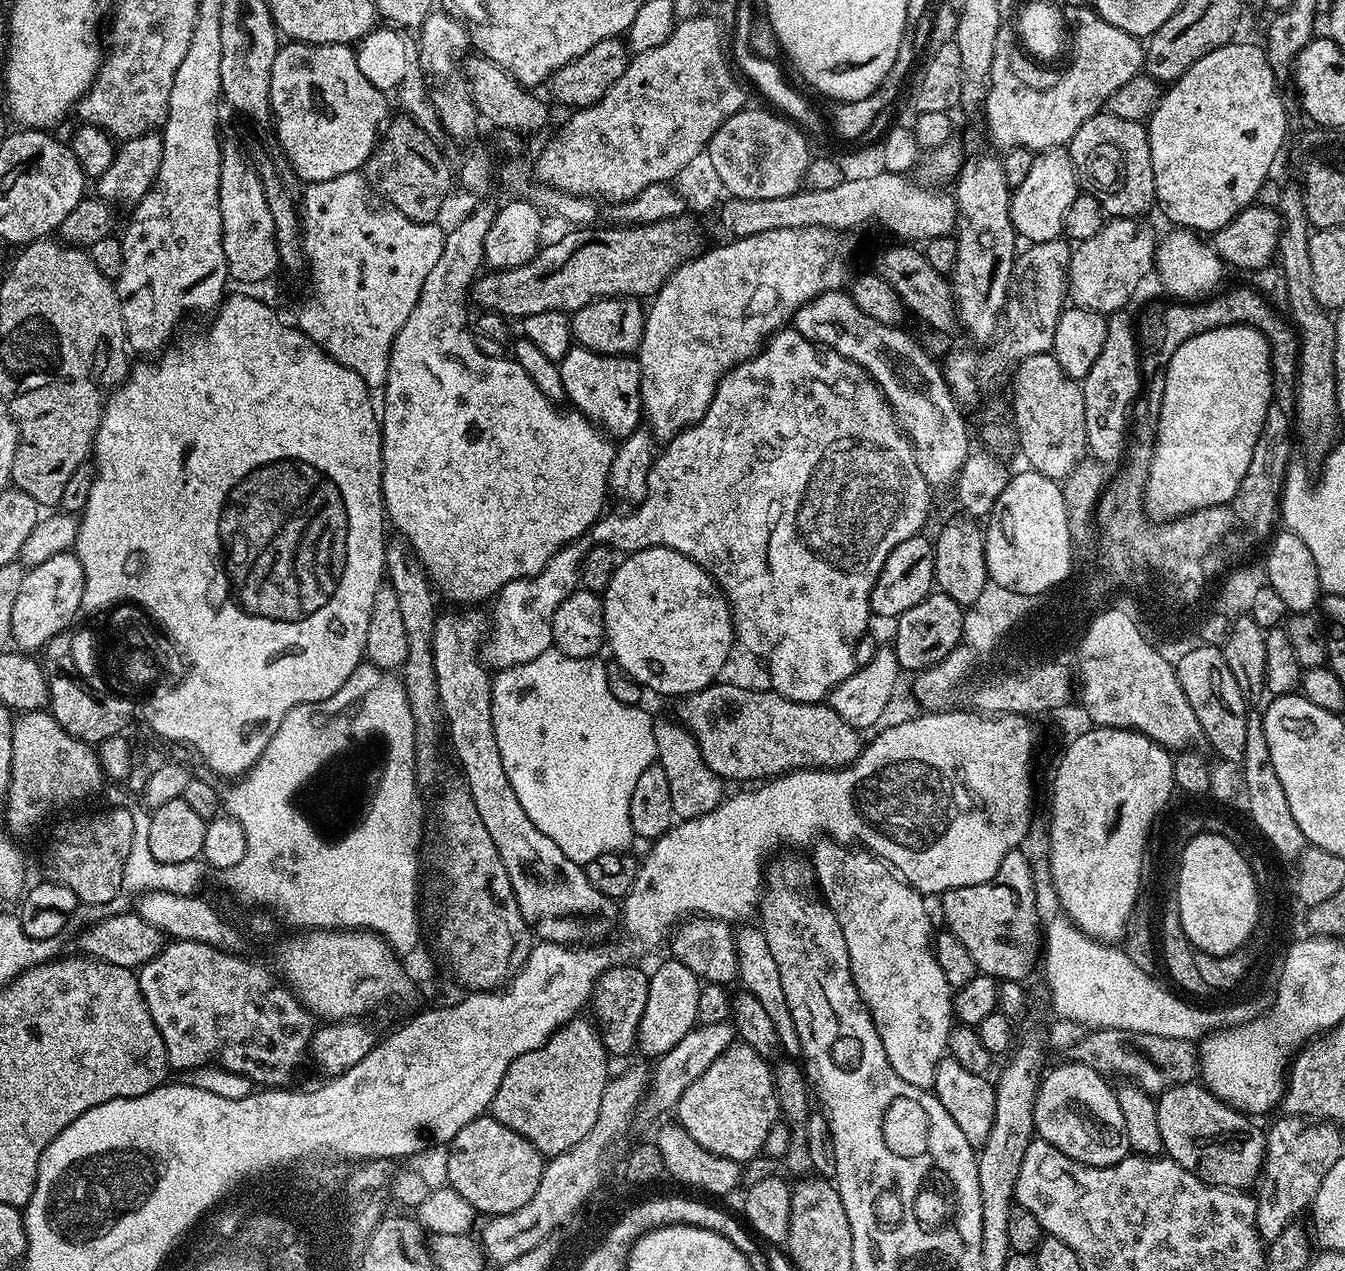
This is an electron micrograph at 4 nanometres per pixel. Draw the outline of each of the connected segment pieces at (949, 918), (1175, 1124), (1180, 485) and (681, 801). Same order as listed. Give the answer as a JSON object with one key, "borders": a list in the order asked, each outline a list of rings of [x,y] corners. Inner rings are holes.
{"borders":[[[[1017,850],[1015,852],[1008,852],[1006,858],[1002,858],[1002,866],[998,866],[998,874],[994,874],[994,878],[990,878],[990,882],[982,882],[978,886],[962,886],[955,888],[949,892],[943,893],[939,897],[940,908],[944,911],[944,920],[947,931],[954,934],[954,938],[958,938],[958,942],[962,942],[962,946],[966,946],[966,950],[970,950],[970,958],[974,958],[976,963],[977,973],[993,976],[997,982],[1002,980],[1018,980],[1021,982],[1027,981],[1027,976],[1031,974],[1032,967],[1037,967],[1038,957],[1042,952],[1042,920],[1036,913],[1036,880],[1032,877],[1032,864],[1028,861],[1028,856],[1024,850]]],[[[1196,1082],[1180,1084],[1176,1088],[1168,1088],[1165,1092],[1159,1093],[1156,1109],[1158,1110],[1158,1130],[1162,1133],[1167,1159],[1190,1170],[1201,1180],[1209,1184],[1217,1184],[1219,1188],[1248,1190],[1259,1181],[1260,1171],[1264,1168],[1266,1132],[1263,1127],[1260,1129],[1256,1125],[1255,1119],[1249,1118],[1245,1113],[1237,1112],[1224,1100],[1219,1100],[1214,1093]]],[[[1245,324],[1206,330],[1202,334],[1194,334],[1194,338],[1182,342],[1182,346],[1178,346],[1178,350],[1174,350],[1170,362],[1163,369],[1163,374],[1165,376],[1165,393],[1162,394],[1162,408],[1157,424],[1156,445],[1153,448],[1152,465],[1149,468],[1148,486],[1144,492],[1147,511],[1155,517],[1172,521],[1176,517],[1186,515],[1188,512],[1202,510],[1206,507],[1231,505],[1250,467],[1255,443],[1263,437],[1267,410],[1274,404],[1272,398],[1272,349],[1268,346],[1268,340],[1257,328],[1251,328]]],[[[679,722],[657,723],[652,733],[656,739],[657,761],[662,770],[666,770],[666,779],[670,781],[670,802],[674,806],[674,817],[689,820],[713,812],[721,800],[725,799],[726,784],[718,774],[714,774],[714,770],[710,770],[710,766],[706,766],[696,739]]]]}

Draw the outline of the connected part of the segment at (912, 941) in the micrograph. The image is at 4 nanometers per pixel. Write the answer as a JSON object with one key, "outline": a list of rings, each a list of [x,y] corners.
{"outline":[[[820,838],[812,850],[810,863],[816,872],[816,883],[834,918],[838,918],[838,926],[842,926],[852,977],[878,1030],[878,1038],[882,1038],[882,1050],[886,1050],[886,1058],[902,1082],[931,1090],[938,1062],[947,1053],[950,1030],[954,1026],[954,989],[950,982],[946,982],[946,974],[942,974],[942,966],[938,966],[936,953],[932,950],[934,927],[924,905],[925,897],[884,861],[859,846],[845,847],[836,840]]]}

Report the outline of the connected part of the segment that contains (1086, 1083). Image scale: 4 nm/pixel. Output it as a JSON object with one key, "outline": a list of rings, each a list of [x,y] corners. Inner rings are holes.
{"outline":[[[1075,1062],[1063,1063],[1057,1068],[1049,1067],[1041,1079],[1034,1104],[1035,1135],[1050,1142],[1050,1146],[1062,1150],[1062,1154],[1083,1164],[1105,1168],[1122,1162],[1130,1155],[1130,1149],[1126,1138],[1126,1122],[1122,1119],[1122,1110],[1118,1106],[1116,1088],[1108,1085],[1109,1081],[1102,1073],[1090,1066]]]}

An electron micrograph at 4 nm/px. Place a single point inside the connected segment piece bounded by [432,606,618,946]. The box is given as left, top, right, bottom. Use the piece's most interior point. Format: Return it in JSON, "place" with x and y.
{"place":[558,903]}

